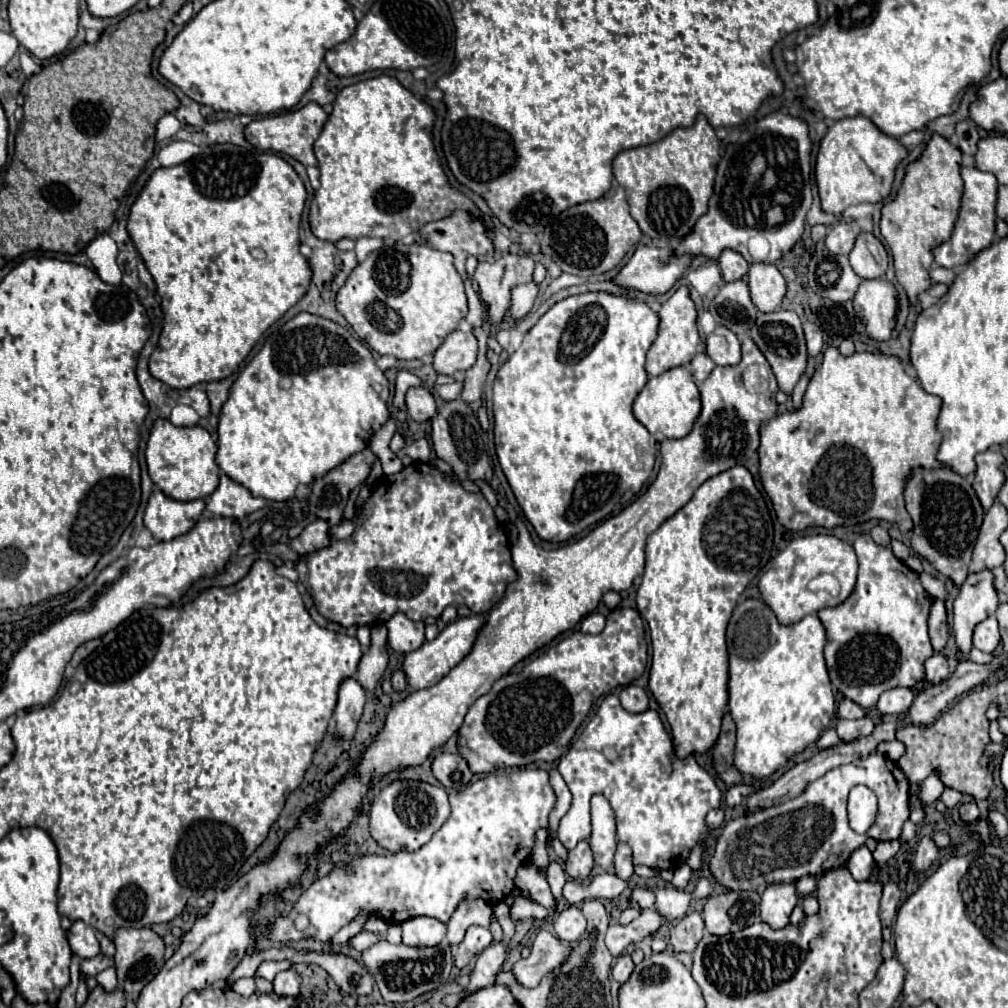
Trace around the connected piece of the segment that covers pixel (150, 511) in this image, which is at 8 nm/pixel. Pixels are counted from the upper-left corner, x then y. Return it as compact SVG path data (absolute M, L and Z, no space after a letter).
M155 488L145 510L145 526L151 530L155 540L177 538L187 534L199 522L203 510L205 502L201 498L181 502Z

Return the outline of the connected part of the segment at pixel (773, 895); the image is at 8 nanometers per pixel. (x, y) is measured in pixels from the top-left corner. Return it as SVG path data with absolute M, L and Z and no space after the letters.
M773 882L761 896L761 918L773 928L789 924L793 906L799 902L795 882Z

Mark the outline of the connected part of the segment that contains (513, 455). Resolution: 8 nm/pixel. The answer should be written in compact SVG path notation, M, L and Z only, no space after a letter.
M585 292L579 296L569 296L561 302L557 302L523 338L519 350L507 358L507 362L499 368L495 386L493 386L493 417L495 450L499 464L507 476L507 482L525 514L525 518L535 528L537 536L547 542L567 542L581 534L585 528L597 524L599 520L607 518L615 512L619 506L619 500L625 490L639 492L645 484L645 480L651 476L655 466L655 446L651 442L651 434L647 428L637 422L637 418L631 412L631 404L635 396L641 392L641 388L647 384L647 372L645 372L645 354L651 346L651 342L657 336L657 314L643 302L627 300L623 296L611 296L607 292Z

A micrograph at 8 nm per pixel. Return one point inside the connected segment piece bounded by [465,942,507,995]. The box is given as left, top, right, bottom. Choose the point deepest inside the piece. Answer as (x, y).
(489, 961)

